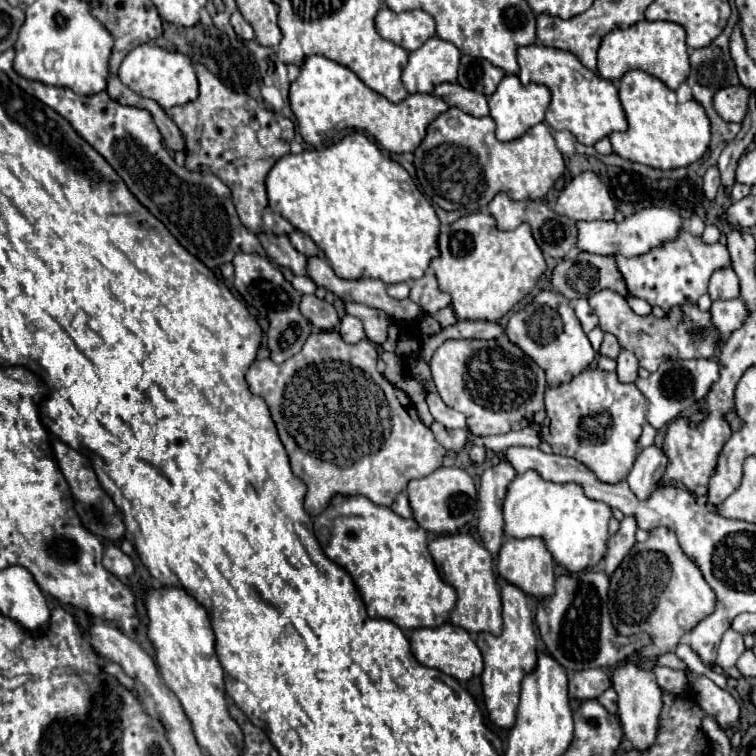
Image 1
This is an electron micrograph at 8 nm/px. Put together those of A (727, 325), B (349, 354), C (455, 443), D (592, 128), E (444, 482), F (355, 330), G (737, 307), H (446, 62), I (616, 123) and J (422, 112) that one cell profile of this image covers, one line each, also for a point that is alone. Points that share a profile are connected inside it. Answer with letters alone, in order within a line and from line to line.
A G
B
C
D I
E
F
H
J

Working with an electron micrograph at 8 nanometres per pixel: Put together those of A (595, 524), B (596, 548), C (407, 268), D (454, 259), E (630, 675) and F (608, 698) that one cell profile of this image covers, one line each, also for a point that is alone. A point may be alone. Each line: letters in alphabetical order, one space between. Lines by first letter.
A B
C
D
E
F

